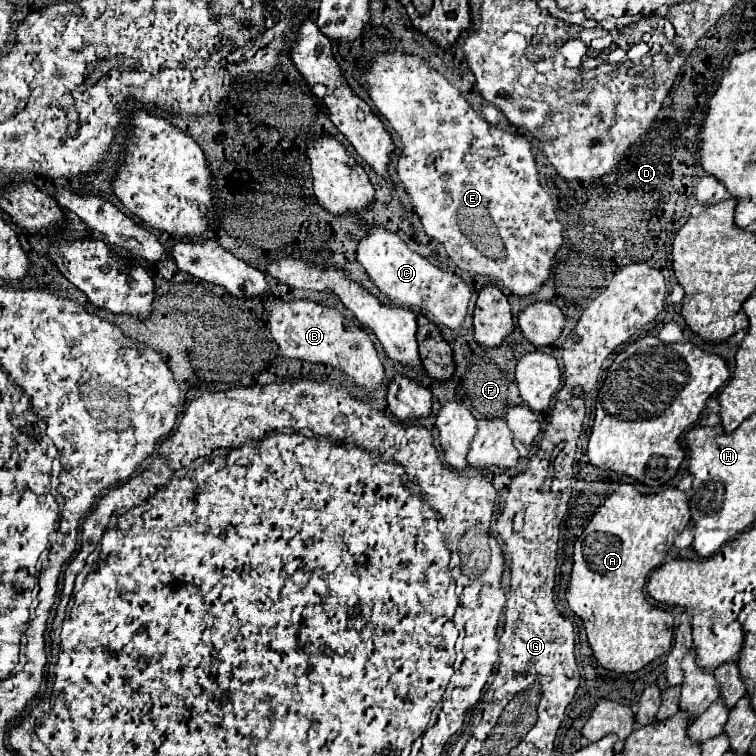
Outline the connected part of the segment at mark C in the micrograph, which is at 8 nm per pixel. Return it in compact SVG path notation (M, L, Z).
M375 225L369 235L365 235L355 249L357 261L367 271L371 281L385 293L395 305L415 309L415 313L423 313L437 325L445 325L449 329L457 329L467 313L471 291L461 277L451 271L443 271L431 265L417 251L409 249L407 243L397 235L387 231L381 225Z

